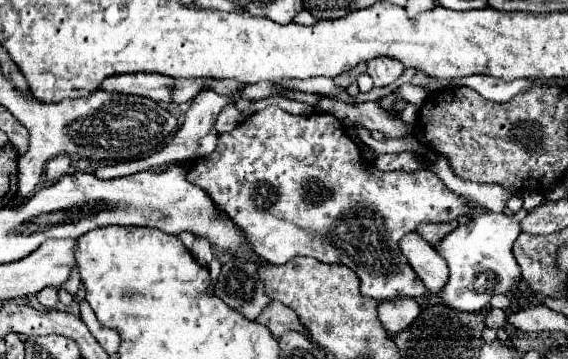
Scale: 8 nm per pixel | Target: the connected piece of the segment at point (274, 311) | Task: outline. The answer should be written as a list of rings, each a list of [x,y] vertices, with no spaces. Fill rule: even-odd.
[[[277,301],[269,303],[269,305],[263,309],[261,317],[257,317],[255,321],[261,323],[261,325],[265,325],[265,327],[271,331],[273,337],[281,337],[287,329],[295,329],[295,331],[305,333],[305,327],[301,325],[299,317],[297,317],[289,307],[281,305],[281,303],[277,303]]]

